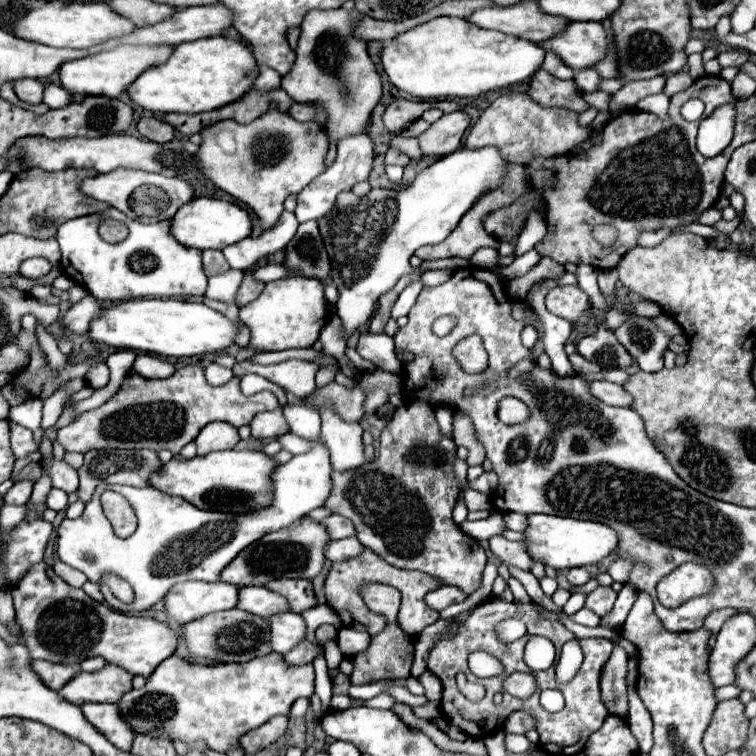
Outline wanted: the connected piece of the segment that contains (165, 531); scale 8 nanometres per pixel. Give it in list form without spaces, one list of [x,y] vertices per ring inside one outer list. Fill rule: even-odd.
[[[314,444],[310,452],[294,456],[290,462],[272,472],[272,504],[268,504],[268,508],[256,508],[256,512],[244,514],[200,510],[194,504],[188,504],[184,498],[168,496],[150,486],[116,488],[100,484],[94,492],[94,498],[86,504],[82,516],[76,520],[62,520],[58,528],[56,552],[64,564],[84,572],[90,582],[98,582],[102,572],[114,572],[124,578],[134,590],[134,602],[124,604],[110,590],[106,590],[106,586],[102,586],[105,602],[118,612],[142,612],[162,600],[172,584],[186,580],[216,582],[224,566],[230,564],[248,544],[260,540],[268,532],[286,528],[288,524],[304,518],[310,510],[320,508],[332,488],[330,474],[332,466],[328,450],[322,444]],[[106,488],[126,496],[134,508],[138,526],[130,538],[118,538],[102,512],[100,494]]]

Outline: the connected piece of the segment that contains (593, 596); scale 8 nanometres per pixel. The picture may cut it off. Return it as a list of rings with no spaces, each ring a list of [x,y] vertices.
[[[598,586],[586,596],[586,608],[598,614],[600,618],[614,608],[614,602],[616,602],[616,592],[610,586]]]

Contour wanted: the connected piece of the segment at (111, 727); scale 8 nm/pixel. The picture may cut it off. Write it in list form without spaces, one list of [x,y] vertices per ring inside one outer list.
[[[84,704],[82,708],[86,720],[98,730],[102,732],[110,744],[114,744],[116,748],[130,752],[132,748],[132,740],[134,740],[134,732],[132,728],[120,718],[116,704]]]

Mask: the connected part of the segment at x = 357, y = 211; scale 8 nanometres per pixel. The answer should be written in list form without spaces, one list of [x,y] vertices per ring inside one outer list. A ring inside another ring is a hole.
[[[460,148],[434,164],[426,166],[422,172],[416,174],[414,182],[400,190],[386,190],[386,188],[372,188],[368,196],[358,198],[354,192],[342,192],[336,200],[334,212],[328,216],[322,216],[318,220],[318,228],[324,240],[324,246],[330,254],[332,262],[332,280],[340,292],[340,298],[336,302],[338,318],[342,320],[344,338],[348,340],[356,330],[362,330],[372,314],[376,312],[378,298],[394,288],[394,284],[415,271],[408,266],[410,256],[420,248],[428,244],[440,244],[460,222],[460,218],[470,210],[470,206],[488,190],[494,190],[502,176],[506,174],[506,160],[500,158],[500,152],[496,148],[480,148],[480,150],[466,150]]]

